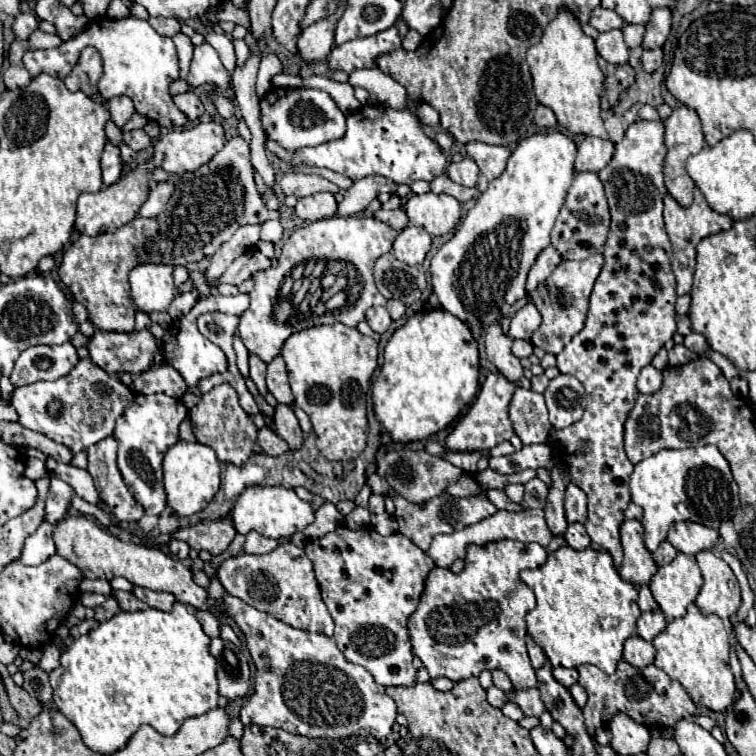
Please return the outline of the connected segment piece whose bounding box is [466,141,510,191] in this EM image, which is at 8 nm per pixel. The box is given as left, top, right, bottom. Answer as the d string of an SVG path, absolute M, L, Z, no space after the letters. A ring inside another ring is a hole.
M480 141L466 143L466 153L480 167L480 181L478 181L480 191L484 191L488 183L504 171L504 165L510 157L510 149L506 145L484 145Z

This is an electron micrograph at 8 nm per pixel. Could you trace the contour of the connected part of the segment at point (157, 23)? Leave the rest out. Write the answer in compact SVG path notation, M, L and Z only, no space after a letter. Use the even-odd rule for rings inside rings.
M150 17L148 23L160 33L160 35L166 35L166 37L174 37L176 33L180 33L180 21L174 19L174 17Z

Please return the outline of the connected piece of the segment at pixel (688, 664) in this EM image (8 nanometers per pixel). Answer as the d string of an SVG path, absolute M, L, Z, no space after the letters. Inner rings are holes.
M694 603L680 619L668 621L666 629L652 639L656 649L654 665L668 673L668 677L682 683L686 693L696 705L704 705L710 711L724 711L734 703L734 677L728 667L728 633L722 619L716 615L704 615Z

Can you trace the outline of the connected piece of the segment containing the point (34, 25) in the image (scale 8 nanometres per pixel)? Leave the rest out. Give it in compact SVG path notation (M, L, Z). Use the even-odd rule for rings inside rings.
M20 13L16 15L14 23L12 23L12 31L16 33L18 39L28 39L32 31L38 29L38 17L32 13Z

